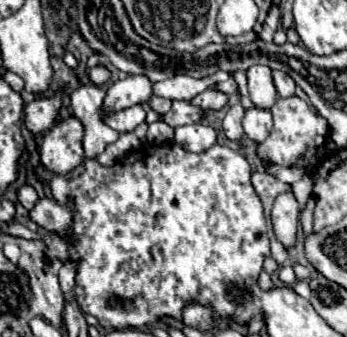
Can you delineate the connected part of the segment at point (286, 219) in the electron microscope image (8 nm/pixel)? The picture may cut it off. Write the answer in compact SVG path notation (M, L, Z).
M291 192L277 196L271 212L271 220L277 240L287 250L291 250L297 242L297 226L299 226L299 204Z

